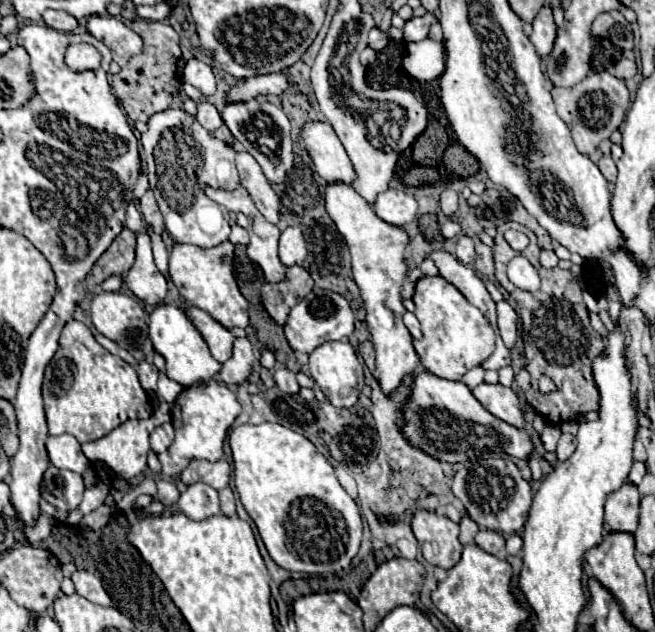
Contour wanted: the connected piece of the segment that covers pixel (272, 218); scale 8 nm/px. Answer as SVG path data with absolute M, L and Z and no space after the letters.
M236 153L236 167L240 171L240 183L248 189L252 201L266 221L278 225L280 221L280 197L276 195L272 183L262 173L262 167L250 153Z

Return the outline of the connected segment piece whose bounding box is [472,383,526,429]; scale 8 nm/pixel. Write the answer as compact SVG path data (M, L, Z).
M482 383L478 387L472 389L474 397L498 419L506 421L508 425L514 425L518 429L524 429L526 425L526 419L524 419L524 411L520 407L520 401L518 401L518 395L510 389L510 387L504 387L504 385L488 385L488 383Z

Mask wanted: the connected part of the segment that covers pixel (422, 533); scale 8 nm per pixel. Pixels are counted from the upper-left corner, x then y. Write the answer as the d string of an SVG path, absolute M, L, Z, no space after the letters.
M418 509L412 517L412 533L418 539L422 555L430 565L450 569L460 561L460 529L446 515L438 511Z

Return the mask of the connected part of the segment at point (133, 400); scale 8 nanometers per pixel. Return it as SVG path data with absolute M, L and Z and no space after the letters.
M70 319L62 329L58 351L46 367L42 395L50 435L70 433L78 441L100 439L128 419L152 415L152 401L140 387L136 369L108 353L96 343L90 329L76 319Z

